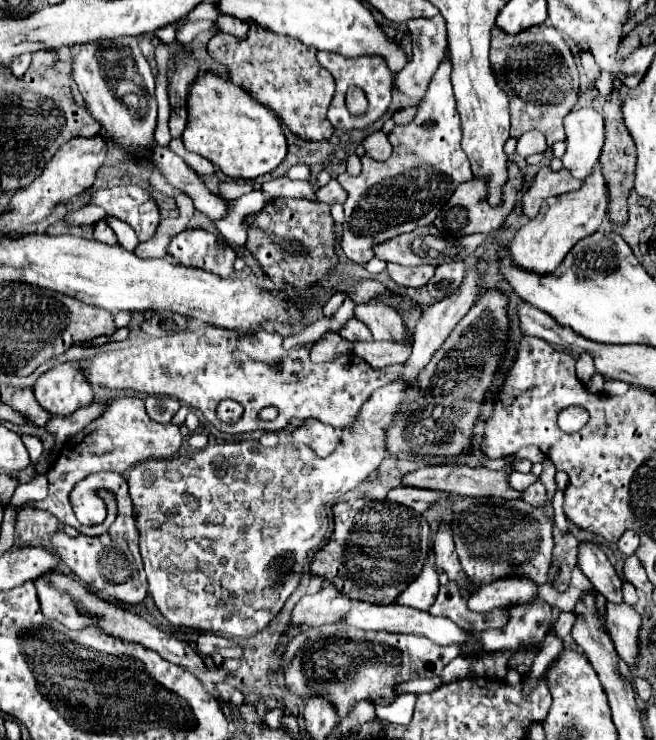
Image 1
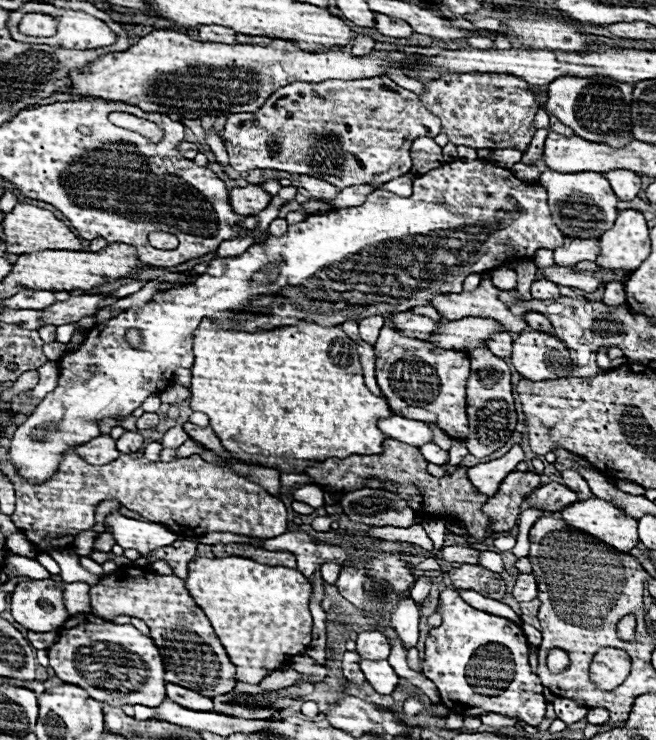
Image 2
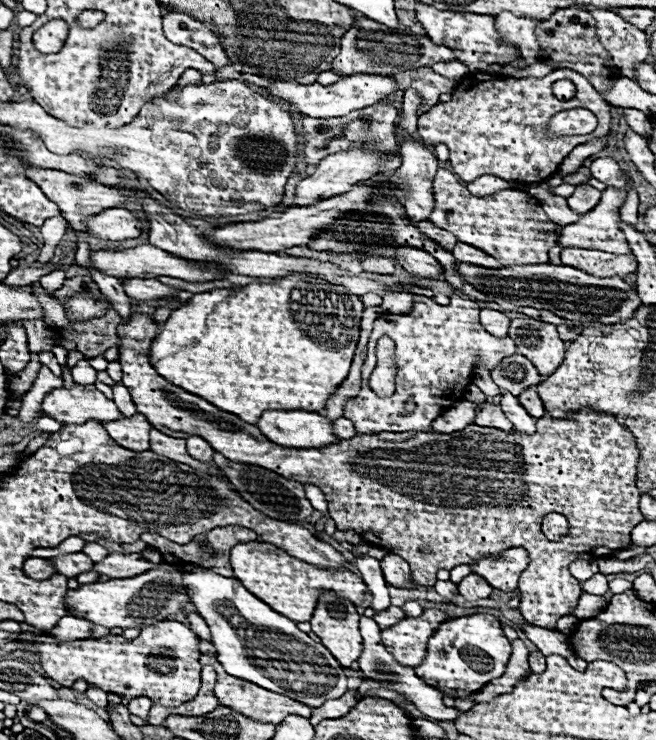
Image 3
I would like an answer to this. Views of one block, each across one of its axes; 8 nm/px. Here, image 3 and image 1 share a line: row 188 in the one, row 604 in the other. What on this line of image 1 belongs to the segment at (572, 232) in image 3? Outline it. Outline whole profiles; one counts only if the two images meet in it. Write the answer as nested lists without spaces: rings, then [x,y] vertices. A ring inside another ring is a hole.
[[[606,602],[606,628],[616,646],[618,656],[624,658],[626,664],[634,664],[638,656],[638,612],[628,604]]]

